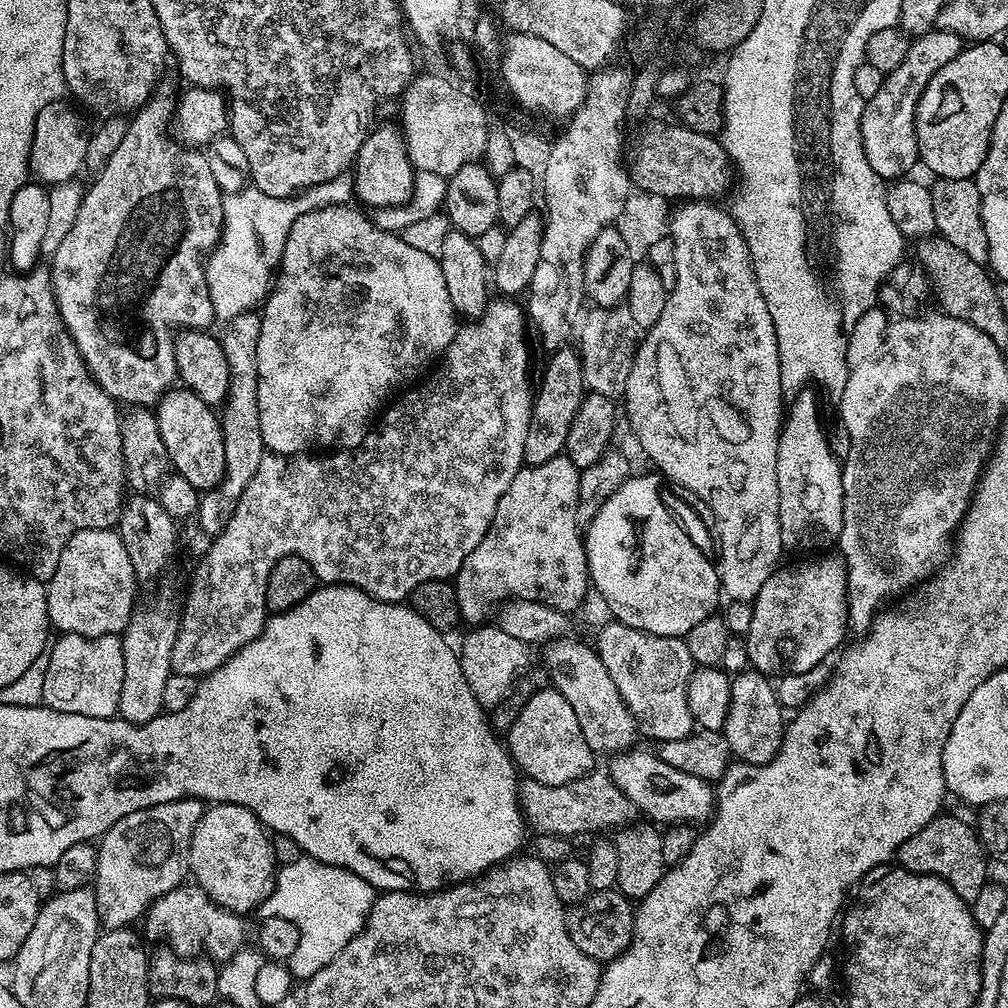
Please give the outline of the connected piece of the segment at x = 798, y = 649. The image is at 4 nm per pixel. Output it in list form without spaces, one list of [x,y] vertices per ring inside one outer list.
[[[826,554],[824,558],[814,558],[806,566],[796,570],[777,569],[766,580],[756,599],[753,601],[754,617],[750,630],[745,636],[749,665],[757,672],[772,676],[783,670],[801,673],[823,663],[830,652],[834,651],[848,634],[848,568],[844,557],[839,554]]]

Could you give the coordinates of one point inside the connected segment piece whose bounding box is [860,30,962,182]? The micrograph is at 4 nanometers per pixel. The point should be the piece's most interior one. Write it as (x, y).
(888, 125)

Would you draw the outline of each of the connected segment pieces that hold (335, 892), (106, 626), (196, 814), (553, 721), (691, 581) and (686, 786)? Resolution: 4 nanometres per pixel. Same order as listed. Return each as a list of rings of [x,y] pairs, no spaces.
[[[302,858],[293,864],[283,865],[276,873],[276,885],[272,895],[264,901],[262,908],[265,913],[281,916],[298,926],[298,946],[286,962],[291,975],[297,981],[306,982],[314,973],[322,970],[322,966],[326,966],[326,962],[330,962],[330,958],[334,958],[334,954],[338,954],[338,950],[342,950],[342,946],[346,946],[350,938],[354,938],[363,930],[377,895],[377,889],[373,888],[370,882],[358,878],[358,874],[345,868],[323,864],[311,858]]]
[[[87,528],[75,532],[66,542],[60,555],[58,570],[47,581],[48,619],[57,633],[84,635],[98,638],[99,635],[123,633],[137,607],[136,587],[138,581],[130,554],[122,546],[119,531],[110,528]]]
[[[196,799],[160,803],[126,814],[99,837],[94,891],[101,929],[135,925],[154,900],[185,883],[190,838],[203,813],[201,801]]]
[[[551,686],[537,690],[516,713],[516,721],[506,733],[506,747],[527,779],[546,786],[574,782],[594,768],[594,753],[582,735],[582,726],[578,726],[574,706],[570,706],[558,689]]]
[[[655,471],[652,472],[646,473],[645,476],[639,476],[639,474],[629,476],[625,484],[618,486],[618,490],[614,490],[614,494],[610,494],[610,498],[606,500],[602,506],[602,510],[598,510],[598,514],[596,514],[591,523],[586,526],[584,548],[588,551],[588,575],[590,577],[591,587],[595,589],[595,591],[596,588],[600,591],[600,596],[604,599],[605,606],[616,615],[613,617],[615,617],[619,623],[630,626],[634,630],[649,632],[655,636],[678,636],[683,638],[688,635],[690,630],[694,630],[694,626],[698,626],[698,622],[710,618],[717,609],[721,607],[722,589],[720,586],[720,575],[716,573],[715,563],[713,563],[711,559],[708,561],[707,554],[688,537],[687,530],[672,517],[671,510],[664,505],[664,500],[660,497],[661,477],[657,475]]]
[[[639,748],[623,753],[615,753],[606,770],[616,786],[635,805],[639,813],[652,818],[653,823],[671,826],[690,824],[704,826],[716,812],[716,788],[709,781],[694,778],[694,774],[682,774],[674,766],[666,766],[657,753],[642,752]]]

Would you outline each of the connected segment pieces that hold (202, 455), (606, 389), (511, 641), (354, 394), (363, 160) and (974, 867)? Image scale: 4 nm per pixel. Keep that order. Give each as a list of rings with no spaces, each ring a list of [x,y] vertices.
[[[176,386],[155,405],[154,415],[162,434],[162,443],[166,445],[167,463],[176,467],[173,468],[175,475],[186,478],[186,482],[210,480],[210,460],[222,458],[222,452],[226,452],[226,446],[222,446],[220,417],[213,405],[202,402],[198,394]]]
[[[627,306],[593,307],[591,311],[589,316],[587,313],[583,317],[578,328],[578,351],[584,366],[584,387],[588,392],[616,400],[623,397],[626,382],[630,382],[630,370],[634,370],[634,358],[642,332],[637,328],[634,318],[630,318]]]
[[[476,626],[461,644],[458,644],[458,655],[462,674],[466,674],[466,682],[470,682],[470,690],[474,690],[474,698],[486,710],[503,704],[508,699],[514,685],[521,679],[524,667],[528,664],[529,645],[518,638],[506,634],[499,626]]]
[[[348,204],[326,206],[325,209],[314,210],[296,218],[294,226],[290,226],[278,275],[271,285],[272,292],[270,288],[262,304],[264,312],[262,311],[260,316],[260,333],[256,351],[258,354],[258,422],[262,426],[262,442],[265,449],[277,456],[298,456],[311,453],[313,450],[356,448],[372,431],[382,405],[391,401],[401,390],[415,385],[443,357],[444,351],[456,337],[458,315],[452,307],[439,259],[416,250],[405,242],[400,234],[380,229],[375,219],[371,215],[367,216],[367,211],[359,212],[352,207]]]
[[[386,124],[375,128],[365,137],[354,166],[354,189],[357,199],[374,206],[376,210],[391,207],[402,207],[412,199],[414,190],[415,169],[409,160],[408,151],[404,146],[403,131]]]
[[[941,814],[935,816],[914,838],[906,838],[902,842],[898,853],[899,867],[910,870],[914,874],[926,874],[942,878],[958,894],[958,898],[972,901],[978,898],[982,886],[990,882],[988,876],[988,864],[990,857],[984,850],[984,844],[971,823],[959,820],[956,816]]]

